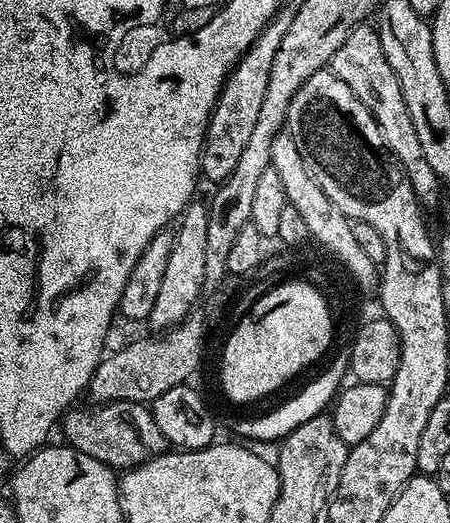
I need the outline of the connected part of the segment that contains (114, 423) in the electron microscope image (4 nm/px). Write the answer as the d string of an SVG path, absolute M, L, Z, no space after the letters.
M115 401L97 403L93 407L81 406L74 406L63 416L64 442L79 453L87 453L87 457L95 457L95 461L114 469L138 467L154 455L165 454L166 439L156 424L152 410L146 404Z

